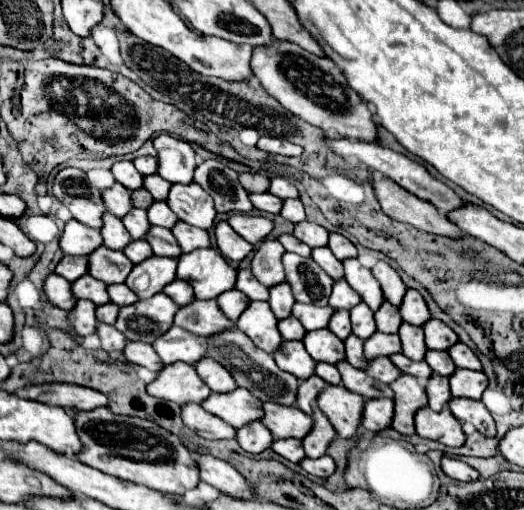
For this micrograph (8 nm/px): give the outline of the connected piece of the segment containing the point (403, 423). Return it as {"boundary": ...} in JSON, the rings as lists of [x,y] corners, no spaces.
{"boundary":[[[402,373],[396,381],[390,383],[390,389],[394,391],[392,429],[396,429],[402,435],[412,435],[414,413],[428,403],[428,399],[424,397],[424,387],[416,381],[416,377]]]}

